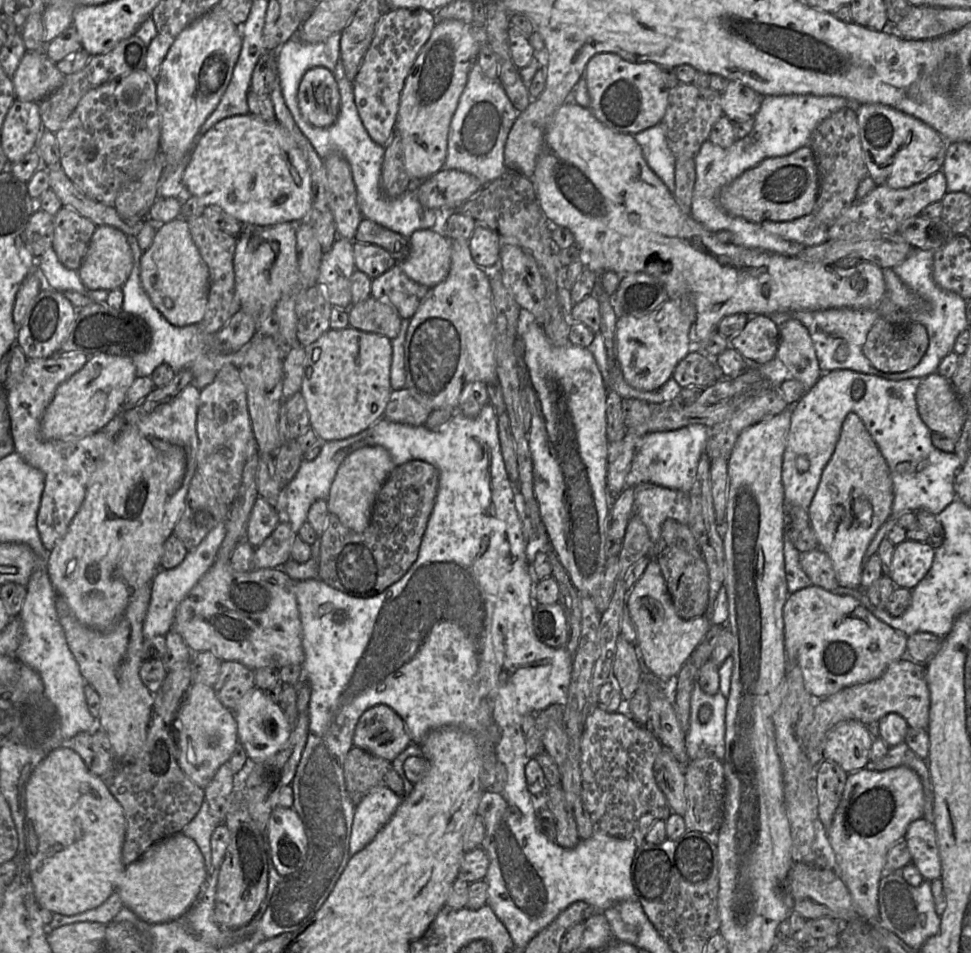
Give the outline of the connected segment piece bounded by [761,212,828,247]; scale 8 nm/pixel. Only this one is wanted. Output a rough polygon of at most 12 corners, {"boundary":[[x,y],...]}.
{"boundary":[[813,212],[790,221],[764,221],[770,234],[805,247],[828,241]]}

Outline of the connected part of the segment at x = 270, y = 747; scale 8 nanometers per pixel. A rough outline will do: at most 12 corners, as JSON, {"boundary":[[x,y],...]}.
{"boundary":[[252,688],[233,710],[251,763],[275,754],[292,725]]}

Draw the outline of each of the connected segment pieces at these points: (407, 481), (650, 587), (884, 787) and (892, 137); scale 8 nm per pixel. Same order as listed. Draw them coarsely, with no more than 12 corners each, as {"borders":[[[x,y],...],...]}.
{"borders":[[[438,470],[389,474],[362,533],[330,514],[318,579],[375,596],[418,557]],[[651,558],[625,607],[648,671],[675,679],[712,625],[678,616]],[[907,766],[848,774],[827,831],[859,915],[879,922],[889,849],[923,818]],[[881,104],[856,114],[875,186],[908,188],[942,169],[948,143]]]}

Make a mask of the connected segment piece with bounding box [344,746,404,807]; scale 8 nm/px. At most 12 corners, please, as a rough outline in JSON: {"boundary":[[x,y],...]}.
{"boundary":[[353,746],[344,762],[356,807],[375,787],[404,795],[390,761]]}

